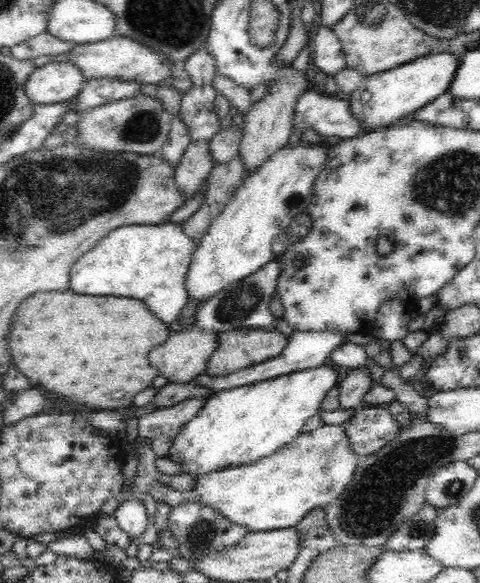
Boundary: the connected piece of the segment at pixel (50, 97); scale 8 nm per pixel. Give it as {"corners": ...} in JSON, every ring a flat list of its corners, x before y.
{"corners":[[50,62,34,68,25,83,25,92,35,105,66,102,86,82,81,71,67,62]]}

